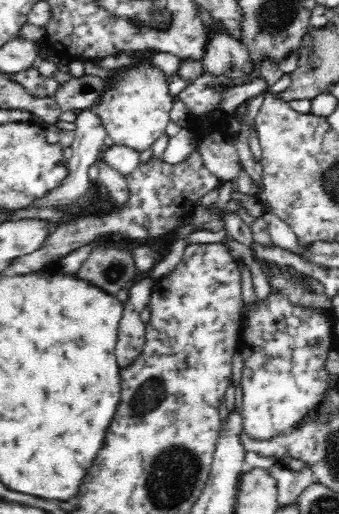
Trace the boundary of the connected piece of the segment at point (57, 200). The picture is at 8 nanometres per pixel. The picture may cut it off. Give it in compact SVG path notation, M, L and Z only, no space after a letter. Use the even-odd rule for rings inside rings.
M91 109L78 111L78 117L75 121L75 138L72 145L74 155L69 160L69 177L61 183L61 186L50 193L48 197L42 198L41 201L36 201L33 209L46 208L46 207L67 207L77 205L78 199L85 194L92 183L88 179L89 167L97 163L106 148L104 139L108 137L106 128L103 126L101 118L96 115Z

